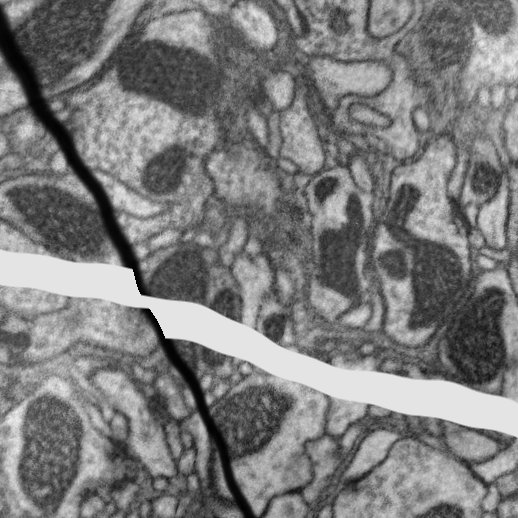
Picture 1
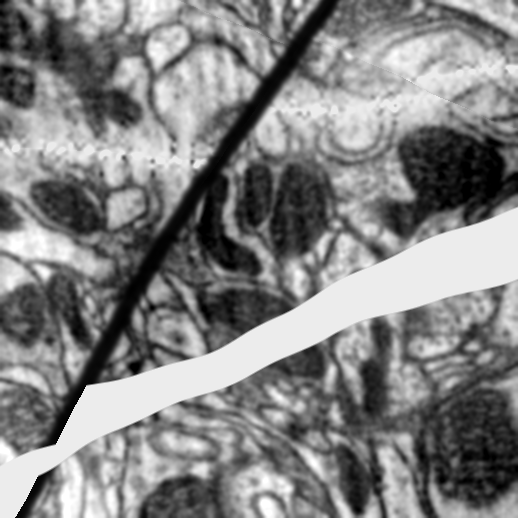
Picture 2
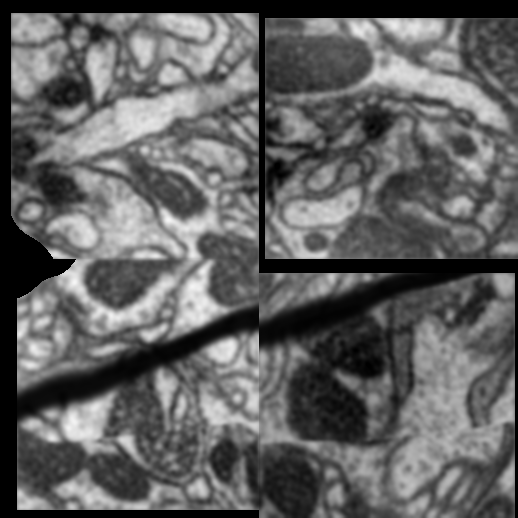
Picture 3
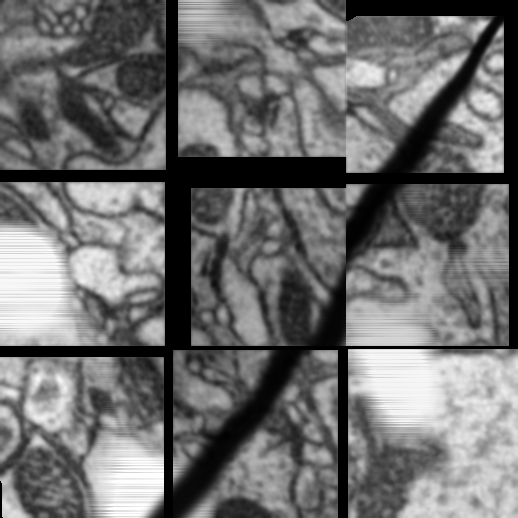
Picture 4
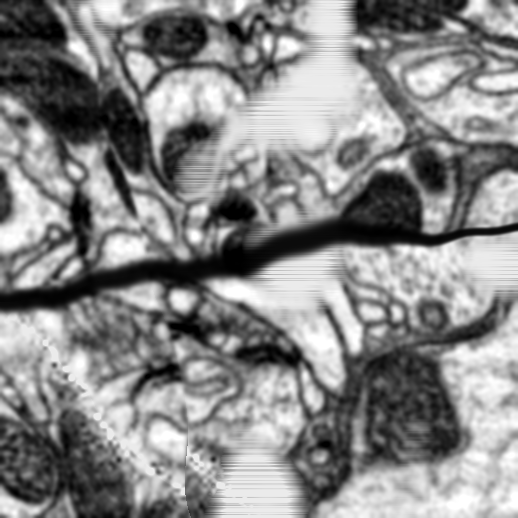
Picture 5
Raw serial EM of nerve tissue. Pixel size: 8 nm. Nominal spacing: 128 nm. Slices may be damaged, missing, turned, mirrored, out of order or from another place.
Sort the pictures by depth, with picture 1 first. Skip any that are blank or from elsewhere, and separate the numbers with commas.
1, 2, 3, 5, 4

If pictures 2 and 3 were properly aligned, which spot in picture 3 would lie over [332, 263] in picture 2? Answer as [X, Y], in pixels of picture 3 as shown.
[347, 499]

